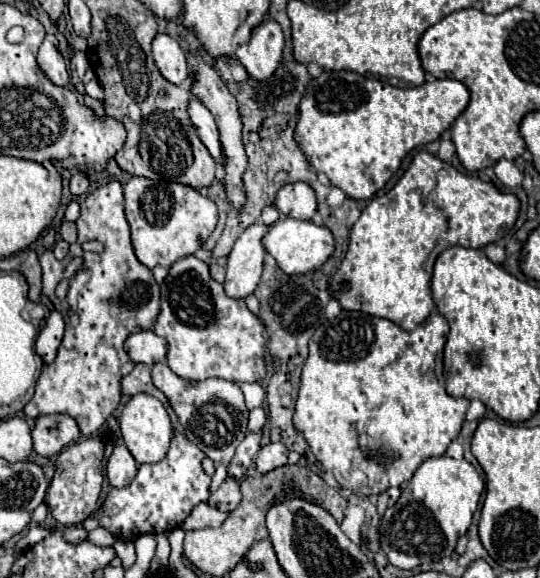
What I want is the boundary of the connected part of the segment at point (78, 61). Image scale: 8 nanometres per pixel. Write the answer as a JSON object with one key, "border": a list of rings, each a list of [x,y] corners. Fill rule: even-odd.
{"border":[[[75,51],[73,57],[71,57],[71,63],[69,63],[69,69],[71,69],[71,83],[73,87],[83,93],[83,85],[81,85],[81,77],[85,75],[85,71],[89,69],[89,61],[87,61],[87,55],[83,51]]]}

